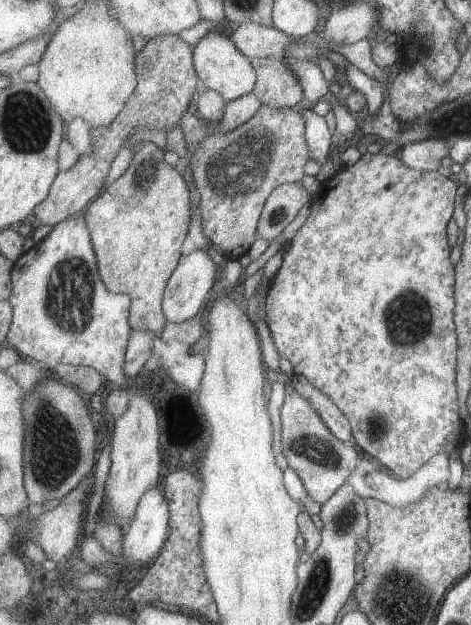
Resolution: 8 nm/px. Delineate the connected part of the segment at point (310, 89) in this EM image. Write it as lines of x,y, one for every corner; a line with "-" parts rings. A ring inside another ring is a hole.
286,59
286,64
299,76
305,92
305,104
315,104
325,94
329,94
329,90
335,89
329,86
323,70
315,60

